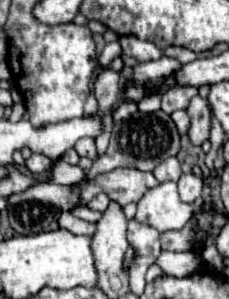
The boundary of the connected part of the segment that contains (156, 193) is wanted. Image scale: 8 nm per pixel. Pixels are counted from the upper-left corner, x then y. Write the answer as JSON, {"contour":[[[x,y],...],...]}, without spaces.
{"contour":[[[161,182],[147,190],[147,194],[137,202],[135,218],[159,232],[167,232],[181,230],[193,216],[193,210],[193,204],[179,198],[175,182]]]}

